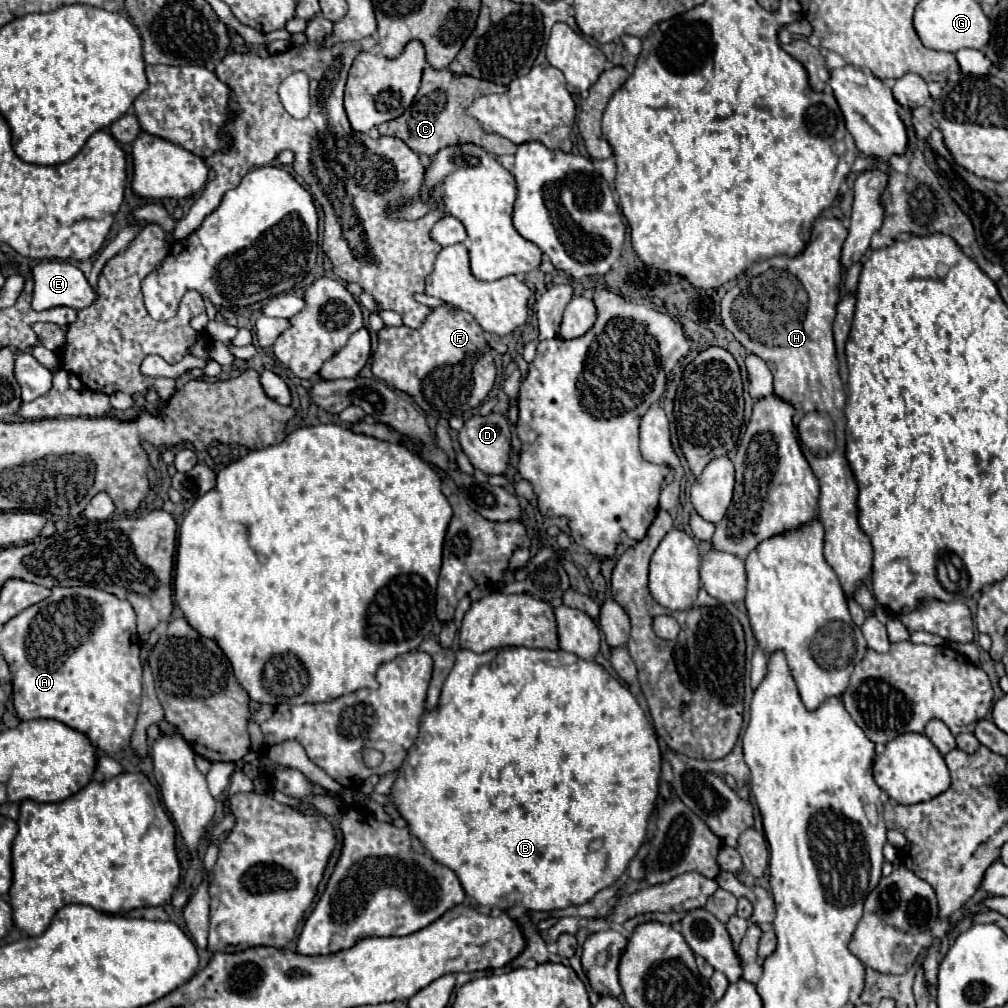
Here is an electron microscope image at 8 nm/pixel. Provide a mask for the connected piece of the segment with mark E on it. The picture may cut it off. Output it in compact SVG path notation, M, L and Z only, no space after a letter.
M42 261L30 269L30 275L34 279L34 311L46 311L52 307L72 307L80 311L96 297L84 273L72 263Z

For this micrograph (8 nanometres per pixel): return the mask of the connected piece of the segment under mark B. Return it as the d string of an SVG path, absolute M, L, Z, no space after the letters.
M502 647L490 649L480 655L470 649L460 649L456 653L452 671L442 685L436 709L426 711L420 719L418 739L400 765L390 793L379 795L372 792L368 797L376 799L380 805L394 805L406 819L410 835L420 839L434 861L450 867L456 873L464 893L478 905L490 907L494 911L504 911L514 905L522 905L528 911L554 911L590 901L598 891L612 885L626 871L630 859L642 847L648 831L648 821L658 797L660 765L660 747L650 719L640 709L636 697L628 691L628 687L608 675L596 661L584 661L560 649L548 651L528 647Z

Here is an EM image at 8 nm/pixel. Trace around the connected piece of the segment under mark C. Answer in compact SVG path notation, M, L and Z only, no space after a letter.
M432 67L424 69L422 85L418 95L414 97L414 105L410 105L398 119L392 119L388 123L382 123L378 127L380 135L392 135L402 139L414 153L434 157L442 147L454 147L458 143L472 143L488 151L490 155L514 155L516 145L500 135L486 133L474 119L470 119L464 111L466 107L482 95L492 93L504 93L504 85L496 85L490 81L474 79L468 75L452 75L450 71L438 71Z

